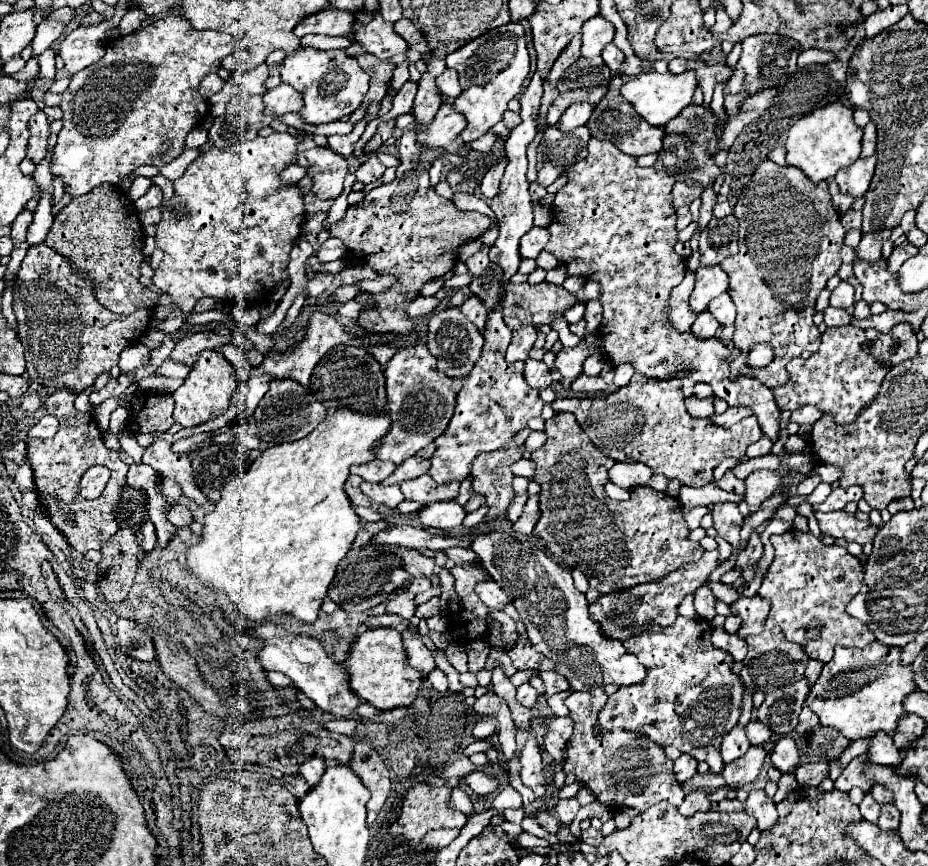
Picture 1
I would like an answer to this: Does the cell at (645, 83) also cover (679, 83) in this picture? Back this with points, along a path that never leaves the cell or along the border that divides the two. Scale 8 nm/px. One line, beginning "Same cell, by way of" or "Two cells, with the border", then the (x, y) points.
Same cell, by way of (661, 83)

